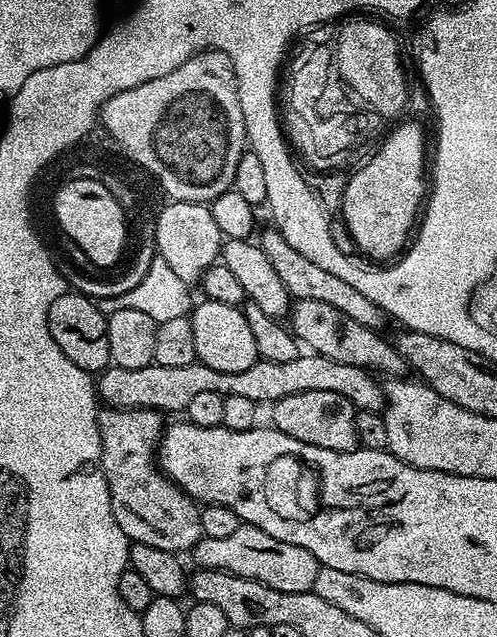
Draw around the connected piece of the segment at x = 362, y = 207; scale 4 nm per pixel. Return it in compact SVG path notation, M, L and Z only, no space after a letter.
M401 123L377 144L378 152L376 147L342 191L342 219L346 222L346 231L370 261L393 260L407 246L428 195L426 135L418 123Z

